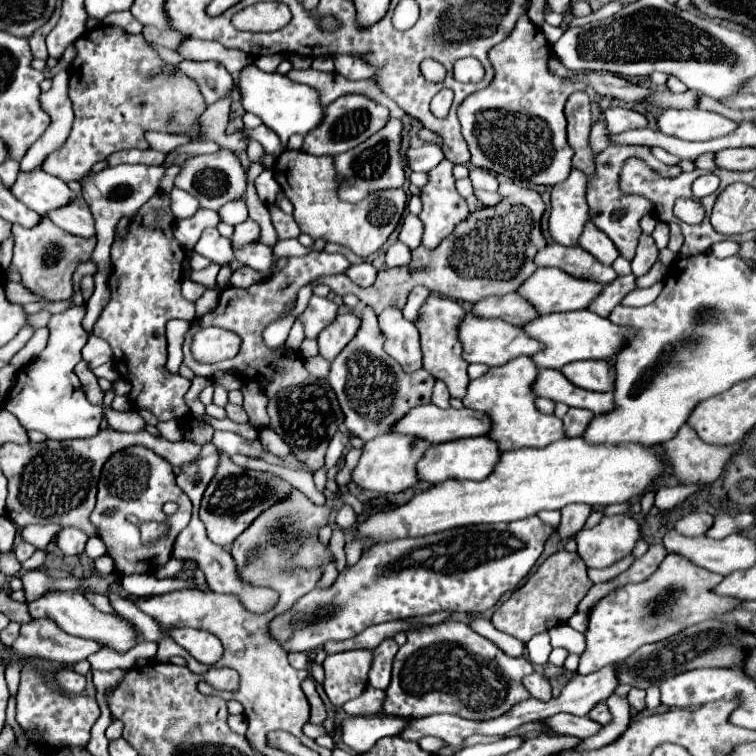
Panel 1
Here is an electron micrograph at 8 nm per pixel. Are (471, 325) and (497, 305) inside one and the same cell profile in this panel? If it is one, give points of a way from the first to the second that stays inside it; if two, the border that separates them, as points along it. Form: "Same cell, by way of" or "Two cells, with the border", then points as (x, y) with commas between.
Two cells, with the border (472, 312), (479, 317), (489, 319), (500, 319), (504, 322), (509, 322), (514, 326), (523, 327)

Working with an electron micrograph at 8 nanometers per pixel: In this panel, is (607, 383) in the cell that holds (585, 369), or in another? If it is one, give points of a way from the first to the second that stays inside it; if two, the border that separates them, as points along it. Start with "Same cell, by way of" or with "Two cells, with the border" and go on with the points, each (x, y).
Same cell, by way of (594, 384)

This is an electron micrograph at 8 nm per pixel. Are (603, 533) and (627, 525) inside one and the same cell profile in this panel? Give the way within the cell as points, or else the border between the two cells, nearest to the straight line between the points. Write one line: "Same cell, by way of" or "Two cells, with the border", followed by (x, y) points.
Same cell, by way of (615, 534)

